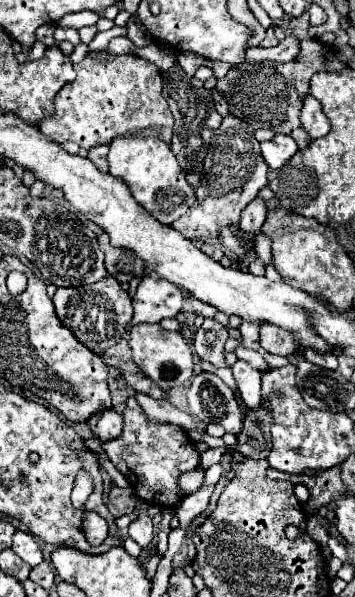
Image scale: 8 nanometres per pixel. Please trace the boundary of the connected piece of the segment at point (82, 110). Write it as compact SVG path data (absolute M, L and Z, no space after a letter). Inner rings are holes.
M88 52L82 62L74 64L74 70L78 72L76 80L66 84L54 98L54 114L48 120L38 122L38 128L51 140L58 143L74 140L80 148L88 150L88 148L98 146L98 144L110 144L116 136L124 136L124 134L128 134L128 136L154 134L170 144L172 112L168 108L168 102L162 96L162 76L152 62L138 58L138 56L132 56L132 54L116 56L110 52Z

